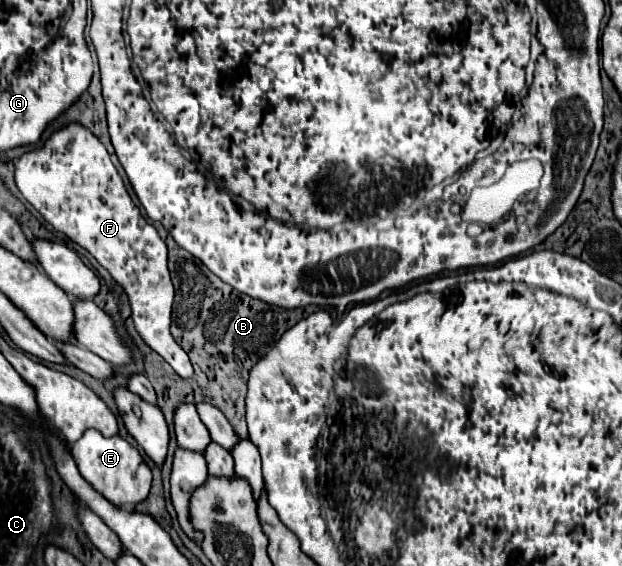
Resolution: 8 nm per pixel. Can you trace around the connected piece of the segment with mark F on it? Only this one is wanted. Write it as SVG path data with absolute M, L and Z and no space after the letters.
M70 124L52 134L44 148L16 160L16 184L22 196L46 218L46 222L86 248L100 266L112 274L130 298L132 320L140 336L178 376L190 378L190 358L170 334L174 286L166 266L166 244L128 196L102 142L84 126Z

